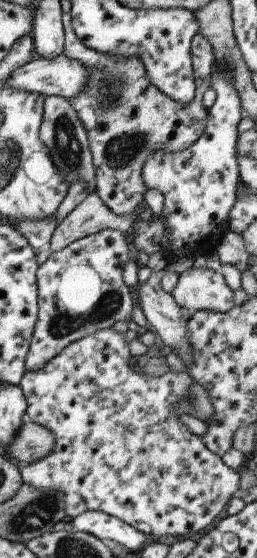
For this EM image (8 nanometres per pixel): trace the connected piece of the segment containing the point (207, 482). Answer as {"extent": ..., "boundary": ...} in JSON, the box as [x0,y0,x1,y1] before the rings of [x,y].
{"extent":[18,328,240,539],"boundary":[[[112,328],[102,329],[102,331],[94,331],[92,335],[78,339],[70,345],[66,345],[56,357],[52,357],[44,367],[36,369],[36,371],[24,372],[18,387],[23,393],[26,401],[25,419],[34,421],[42,427],[46,427],[52,435],[54,435],[54,447],[50,451],[50,455],[46,455],[40,461],[34,461],[27,465],[19,466],[19,473],[21,475],[21,483],[26,483],[34,489],[60,489],[64,493],[64,513],[67,519],[70,520],[80,513],[88,510],[98,510],[102,513],[107,513],[114,516],[120,521],[130,525],[132,529],[136,529],[144,535],[150,535],[150,538],[158,539],[163,535],[170,535],[170,537],[184,537],[190,533],[198,533],[206,527],[212,525],[212,521],[218,519],[220,511],[226,507],[230,499],[238,494],[238,481],[240,481],[237,470],[230,469],[221,460],[221,456],[210,453],[200,436],[190,433],[188,427],[184,423],[180,423],[180,415],[190,413],[190,403],[188,403],[188,387],[195,383],[193,377],[190,377],[185,371],[174,373],[168,371],[160,377],[150,377],[144,375],[141,371],[132,370],[128,367],[128,359],[130,359],[130,351],[128,350],[128,343],[124,341],[123,333],[116,333]]]}

